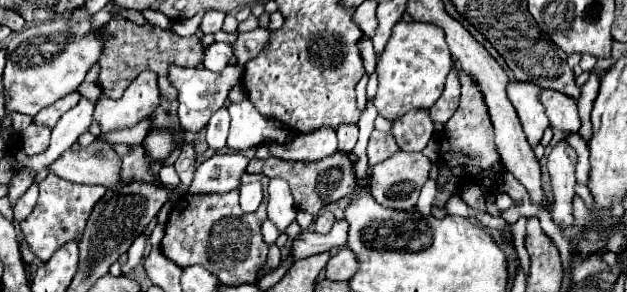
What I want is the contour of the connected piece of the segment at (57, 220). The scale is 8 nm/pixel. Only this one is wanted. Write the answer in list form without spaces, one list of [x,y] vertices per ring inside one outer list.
[[[48,174],[38,186],[40,186],[40,196],[38,196],[36,208],[24,222],[20,222],[20,228],[22,228],[28,244],[30,244],[30,250],[40,260],[46,262],[66,242],[72,242],[72,240],[80,242],[82,240],[90,210],[106,194],[106,188],[104,186],[72,184],[72,182],[66,182],[54,174]]]

